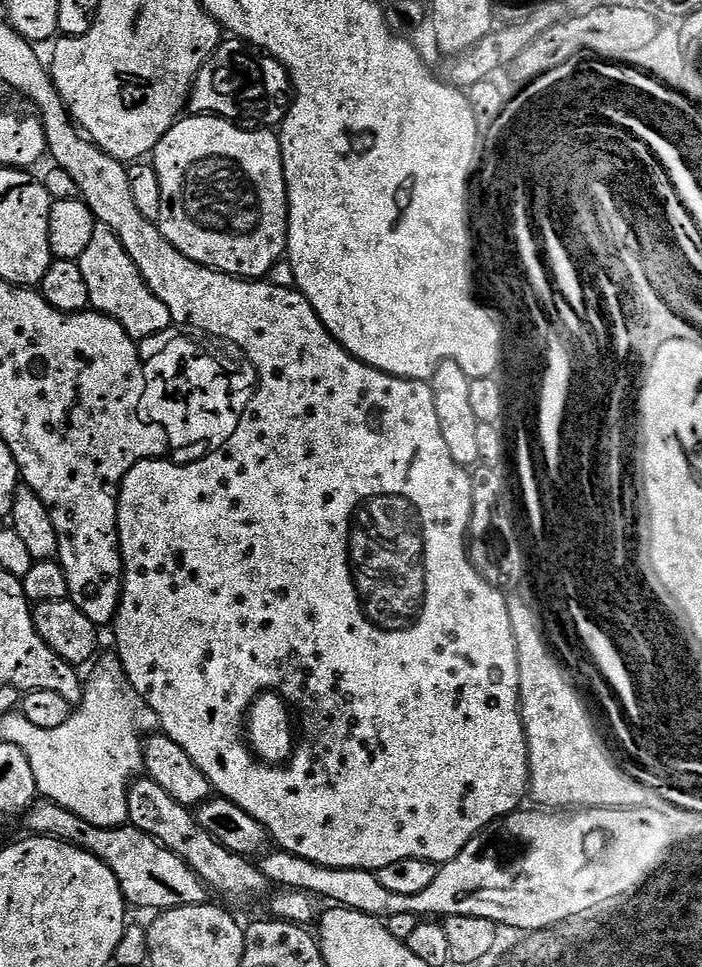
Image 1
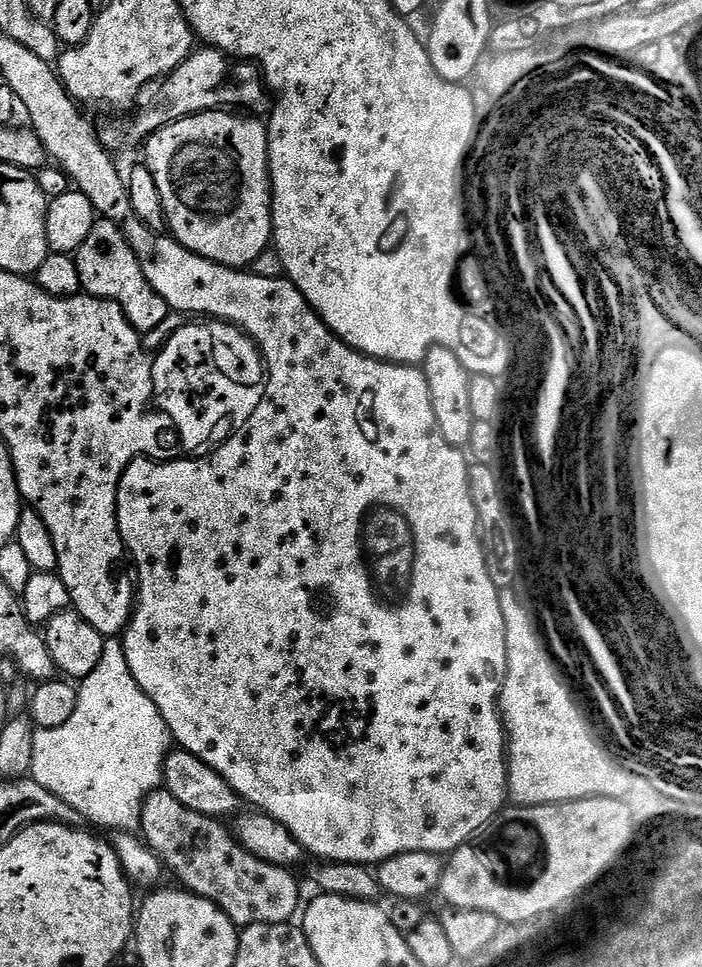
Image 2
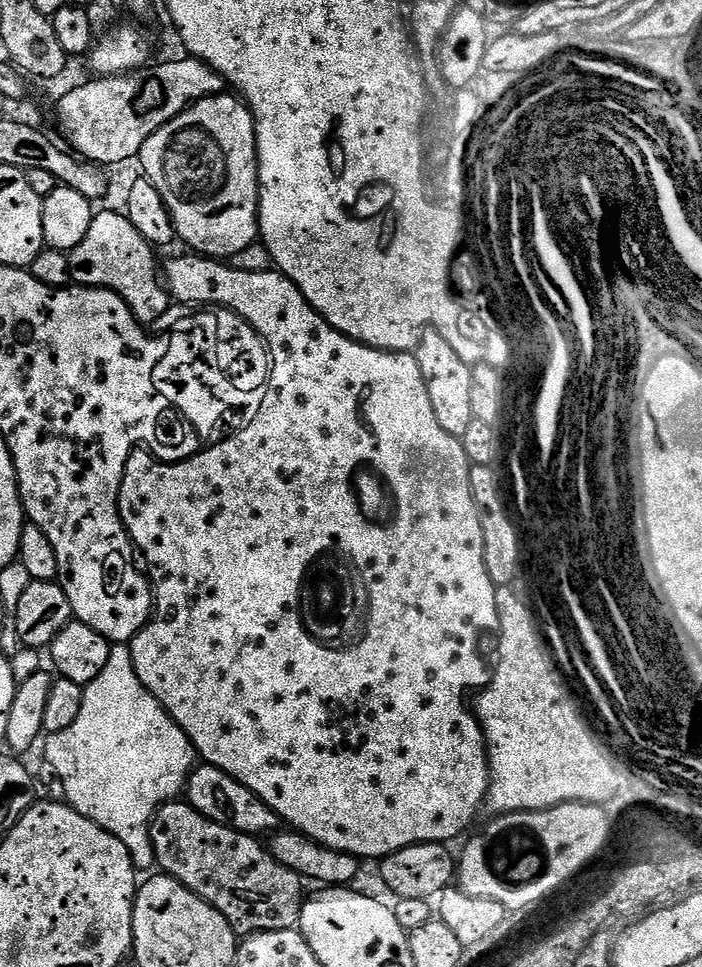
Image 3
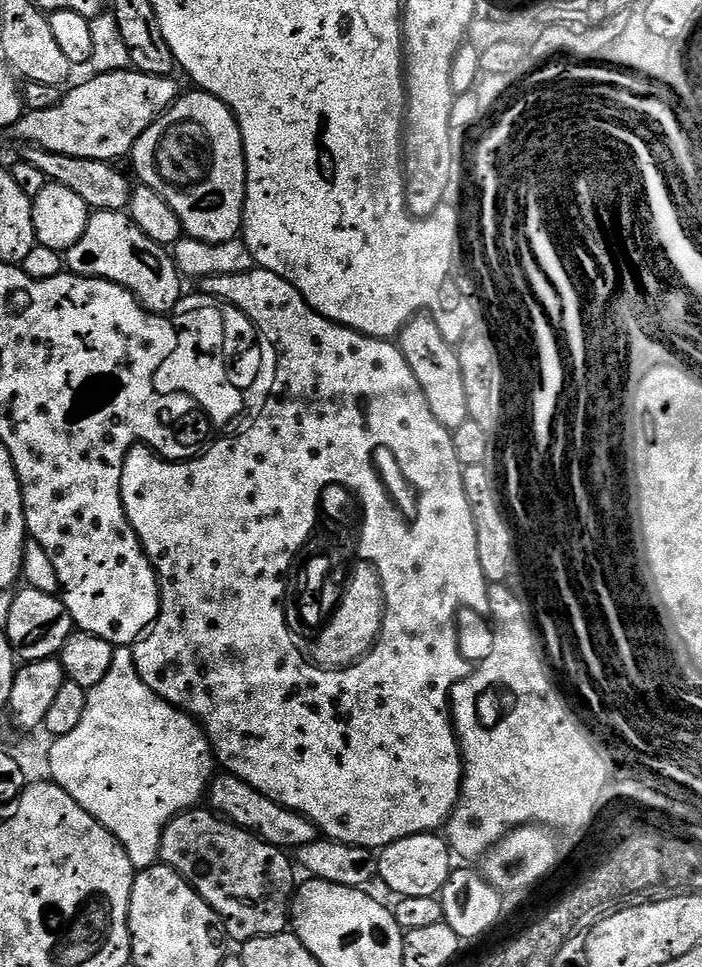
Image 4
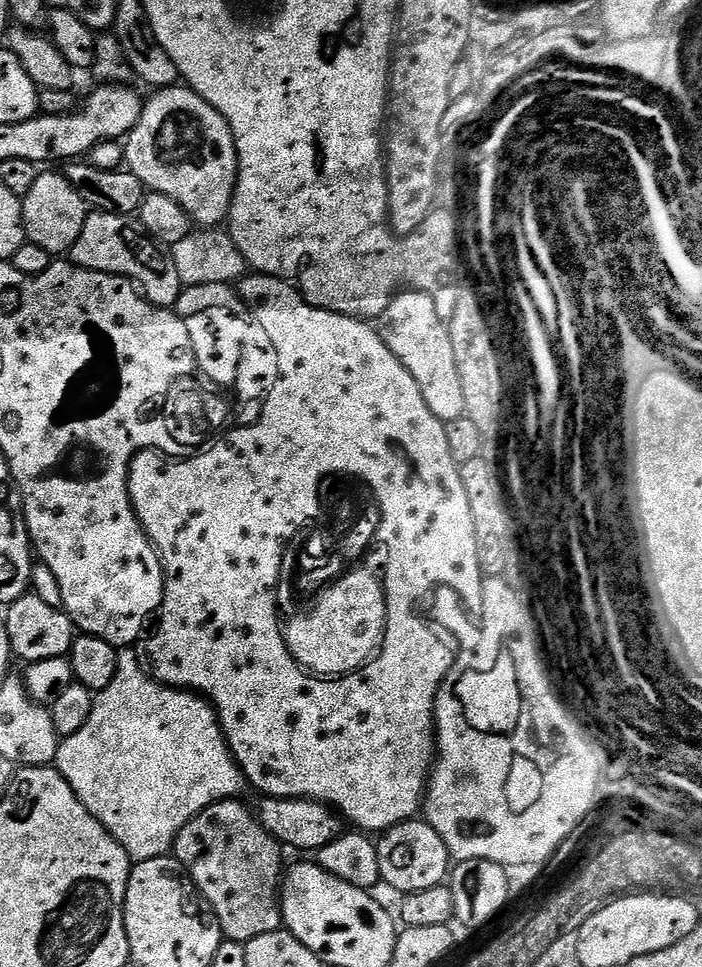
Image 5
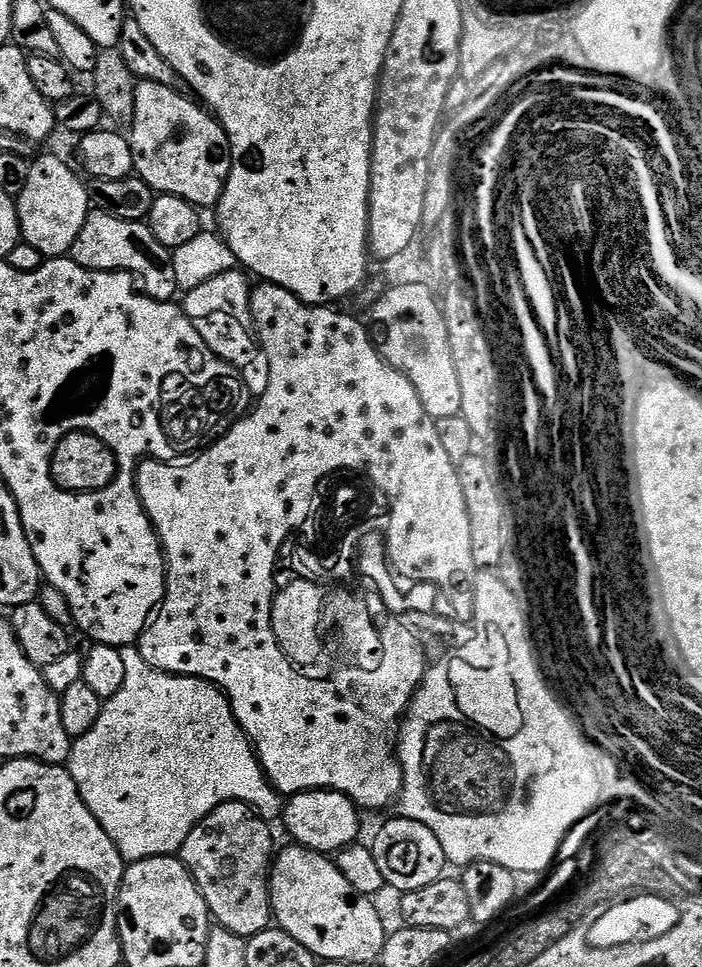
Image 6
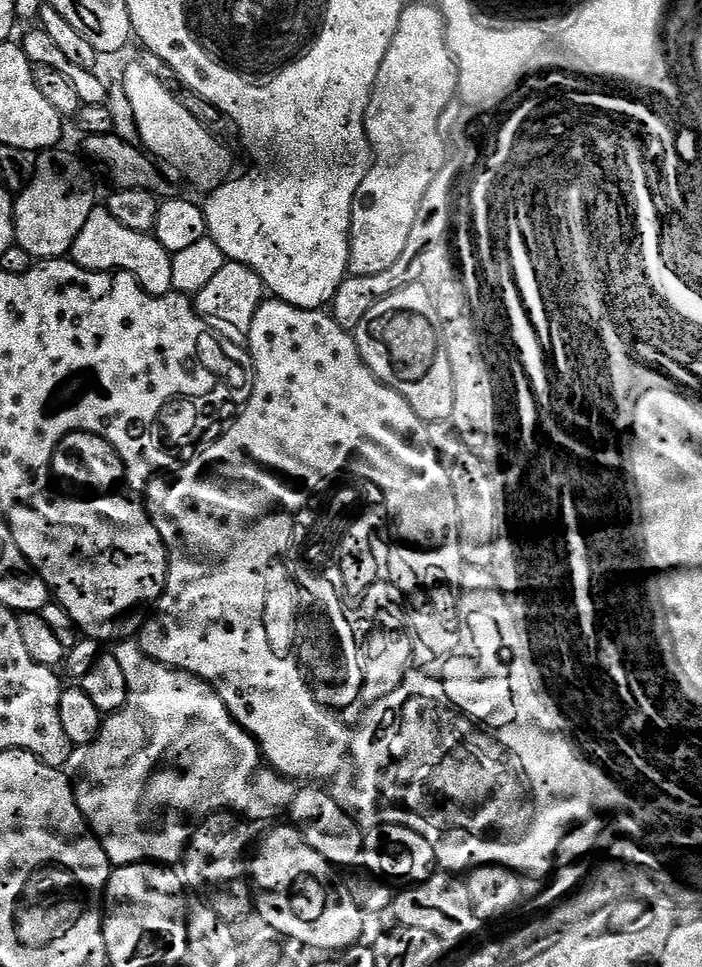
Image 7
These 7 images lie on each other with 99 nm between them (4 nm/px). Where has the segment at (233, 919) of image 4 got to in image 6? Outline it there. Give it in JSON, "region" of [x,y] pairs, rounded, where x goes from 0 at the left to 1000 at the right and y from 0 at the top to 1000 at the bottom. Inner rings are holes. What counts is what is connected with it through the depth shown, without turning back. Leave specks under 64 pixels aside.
{"region":[[[335,827],[322,829],[293,842],[293,846],[288,846],[288,850],[282,850],[282,854],[276,854],[271,862],[265,862],[265,871],[259,871],[256,876],[254,887],[265,896],[265,900],[271,900],[288,929],[293,929],[301,950],[335,968],[366,968],[373,962],[389,959],[387,926],[382,923],[390,888],[387,856],[389,853],[373,847],[363,836]]]}

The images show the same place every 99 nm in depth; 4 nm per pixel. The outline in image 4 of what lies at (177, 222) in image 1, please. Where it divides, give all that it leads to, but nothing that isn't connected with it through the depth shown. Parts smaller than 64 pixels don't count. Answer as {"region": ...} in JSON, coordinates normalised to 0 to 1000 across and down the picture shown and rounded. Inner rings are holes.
{"region":[[[272,93],[252,101],[197,143],[185,158],[199,190],[225,196],[254,221],[264,241],[288,250],[328,250],[343,243],[350,209],[350,159],[339,126],[329,114],[296,95]]]}

